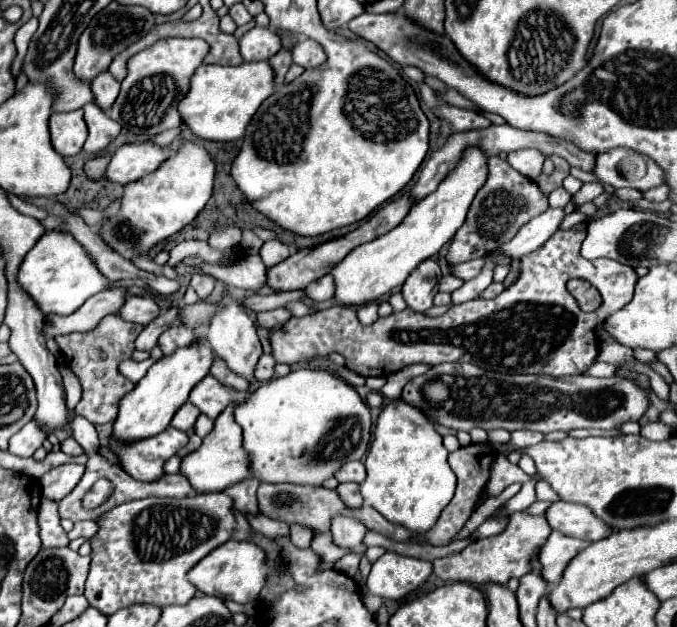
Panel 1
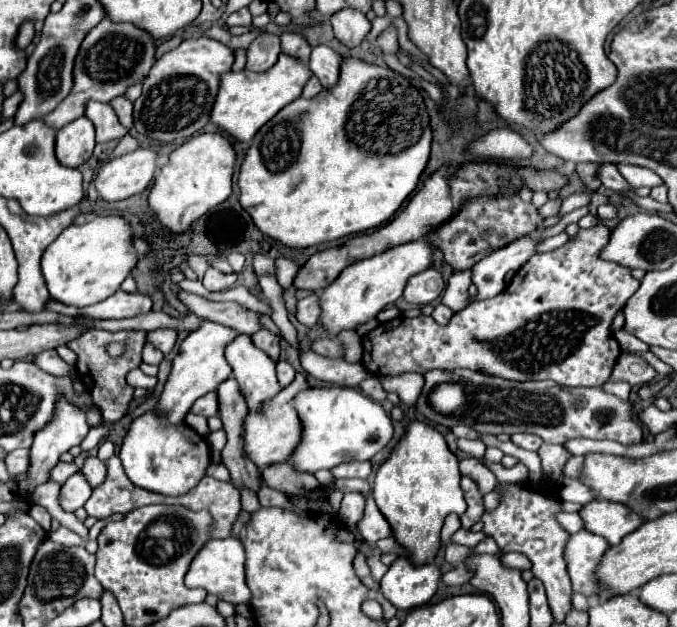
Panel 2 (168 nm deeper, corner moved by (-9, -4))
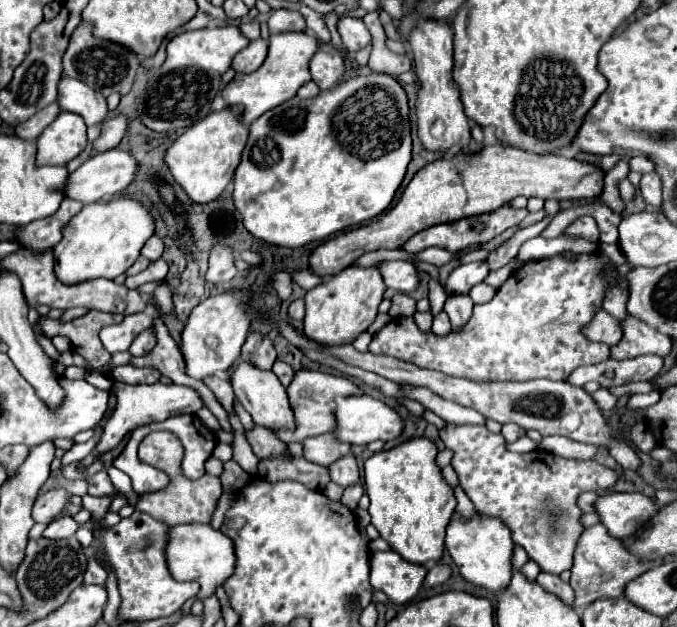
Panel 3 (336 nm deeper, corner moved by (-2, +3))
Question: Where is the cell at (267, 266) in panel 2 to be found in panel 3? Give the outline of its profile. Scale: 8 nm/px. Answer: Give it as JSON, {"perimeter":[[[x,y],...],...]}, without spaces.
{"perimeter":[[[273,272],[271,276],[271,286],[279,294],[279,298],[289,298],[291,296],[291,278],[287,272]]]}

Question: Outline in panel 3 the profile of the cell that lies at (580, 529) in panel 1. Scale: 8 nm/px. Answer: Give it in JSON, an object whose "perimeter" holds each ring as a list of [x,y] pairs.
{"perimeter":[[[637,492],[603,494],[595,502],[595,512],[613,538],[627,538],[635,534],[637,528],[653,518],[655,510],[659,510],[655,500]]]}

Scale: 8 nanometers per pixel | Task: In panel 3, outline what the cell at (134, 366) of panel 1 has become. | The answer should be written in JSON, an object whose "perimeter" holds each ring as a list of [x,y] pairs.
{"perimeter":[[[125,364],[113,368],[111,378],[115,382],[127,382],[127,384],[153,384],[159,380],[159,372],[155,368],[137,368],[133,364]]]}

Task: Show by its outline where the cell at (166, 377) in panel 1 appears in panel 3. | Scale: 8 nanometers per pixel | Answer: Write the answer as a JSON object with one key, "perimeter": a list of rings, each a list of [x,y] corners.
{"perimeter":[[[225,292],[209,296],[197,304],[181,334],[181,352],[185,358],[185,372],[195,380],[227,372],[239,358],[241,346],[249,332],[249,298],[247,292]]]}

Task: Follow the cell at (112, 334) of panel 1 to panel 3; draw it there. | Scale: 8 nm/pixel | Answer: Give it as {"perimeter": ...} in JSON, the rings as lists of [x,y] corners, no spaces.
{"perimeter":[[[91,310],[85,316],[75,318],[67,324],[45,318],[41,322],[41,326],[43,326],[43,332],[47,338],[57,336],[57,334],[67,336],[71,340],[71,346],[75,348],[75,352],[81,354],[89,362],[89,370],[103,374],[111,356],[99,340],[99,330],[109,324],[119,324],[121,320],[123,320],[121,314],[107,314],[107,312]]]}

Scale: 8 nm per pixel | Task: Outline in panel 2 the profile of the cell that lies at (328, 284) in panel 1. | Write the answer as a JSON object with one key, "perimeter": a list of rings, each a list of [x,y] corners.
{"perimeter":[[[310,295],[304,297],[302,301],[298,301],[298,311],[296,311],[296,319],[306,325],[306,327],[314,327],[318,323],[320,317],[320,307],[318,307],[318,295]]]}

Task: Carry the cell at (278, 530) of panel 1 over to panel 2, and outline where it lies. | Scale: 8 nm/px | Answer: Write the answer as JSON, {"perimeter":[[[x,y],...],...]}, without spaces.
{"perimeter":[[[244,488],[240,489],[240,493],[242,493],[242,509],[246,509],[248,513],[252,513],[252,511],[256,511],[260,507],[258,497],[254,495],[254,491]]]}

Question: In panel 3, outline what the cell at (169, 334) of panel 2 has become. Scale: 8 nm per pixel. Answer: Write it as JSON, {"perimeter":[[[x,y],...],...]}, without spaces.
{"perimeter":[[[139,312],[139,314],[125,316],[125,320],[121,324],[103,328],[99,338],[101,338],[105,350],[109,354],[115,354],[115,352],[129,350],[131,342],[145,330],[155,330],[155,318],[147,312]]]}

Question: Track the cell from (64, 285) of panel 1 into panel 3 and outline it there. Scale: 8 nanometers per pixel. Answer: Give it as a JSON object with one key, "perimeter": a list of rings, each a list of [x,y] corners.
{"perimeter":[[[117,198],[111,202],[87,204],[63,228],[63,238],[53,248],[55,276],[67,286],[95,278],[113,280],[129,270],[149,236],[153,236],[153,218],[141,202],[133,198]]]}

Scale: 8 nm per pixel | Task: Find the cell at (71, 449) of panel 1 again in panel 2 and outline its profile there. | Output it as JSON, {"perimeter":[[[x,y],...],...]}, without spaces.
{"perimeter":[[[88,457],[84,461],[84,467],[82,467],[82,473],[86,477],[86,481],[90,483],[90,487],[98,487],[100,483],[104,483],[106,479],[106,465],[98,459],[98,457]]]}

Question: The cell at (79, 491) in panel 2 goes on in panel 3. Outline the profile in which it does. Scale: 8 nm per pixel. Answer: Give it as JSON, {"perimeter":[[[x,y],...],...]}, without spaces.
{"perimeter":[[[55,488],[45,492],[41,498],[35,500],[33,504],[33,520],[49,524],[53,516],[57,516],[69,502],[71,494],[65,488]]]}

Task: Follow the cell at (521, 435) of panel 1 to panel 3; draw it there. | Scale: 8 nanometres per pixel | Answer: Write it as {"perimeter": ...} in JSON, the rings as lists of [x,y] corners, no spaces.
{"perimeter":[[[505,424],[503,430],[501,430],[501,434],[503,434],[505,442],[509,444],[509,442],[515,442],[515,440],[519,440],[521,436],[525,436],[525,430],[519,428],[517,424]]]}

